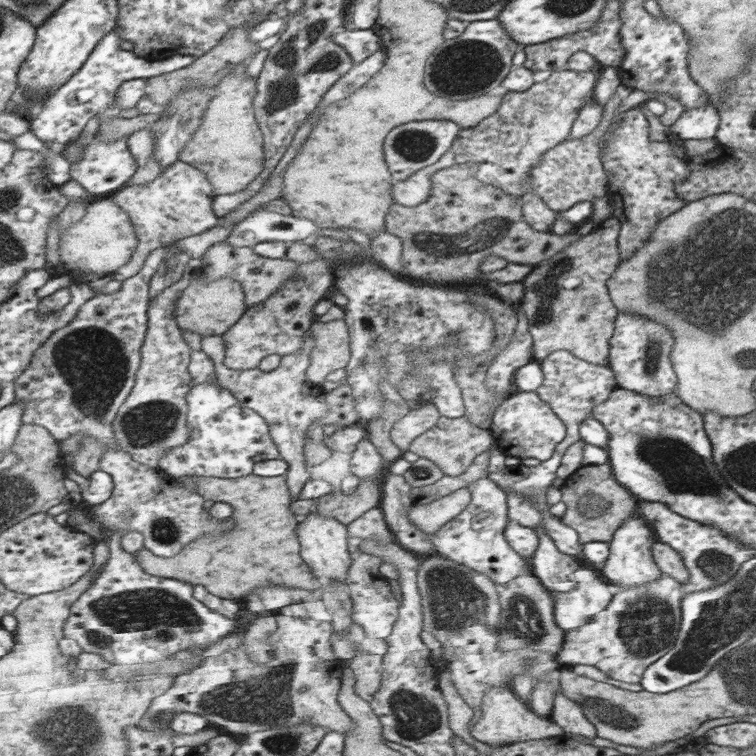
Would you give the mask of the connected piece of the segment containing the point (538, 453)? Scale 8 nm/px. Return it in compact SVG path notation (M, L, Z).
M517 392L503 398L503 402L491 414L491 426L487 428L493 436L493 448L503 456L535 458L539 462L547 462L555 450L555 446L565 438L565 424L553 414L551 406L541 400L537 392Z

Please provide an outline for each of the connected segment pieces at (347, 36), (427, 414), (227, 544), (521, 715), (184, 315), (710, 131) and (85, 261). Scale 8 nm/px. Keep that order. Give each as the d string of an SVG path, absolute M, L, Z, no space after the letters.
M345 30L341 34L335 34L333 40L349 52L349 56L353 58L353 64L359 64L367 56L383 50L381 38L373 30Z
M427 402L417 410L409 410L407 416L397 420L389 430L389 438L397 448L401 448L401 452L405 452L405 450L409 450L409 444L417 436L427 432L431 426L435 426L439 418L441 418L441 414L435 408L435 404Z
M249 474L249 478L235 478L235 480L223 480L223 478L197 478L201 490L199 494L205 496L207 500L213 500L215 504L231 504L235 508L235 520L239 522L237 524L237 530L227 534L225 538L217 538L217 540L211 540L211 538L205 538L205 540L199 540L195 544L191 544L189 548L185 548L177 558L161 558L157 556L155 552L143 548L139 552L133 552L135 560L141 564L141 568L153 576L159 576L159 578L175 578L175 580L181 580L181 582L189 582L193 586L203 586L207 588L211 594L219 596L219 598L227 598L227 600L249 600L249 596L257 594L257 588L265 588L265 586L279 586L279 588L289 588L289 590L317 590L317 588L323 588L323 604L331 610L331 626L333 626L333 636L337 636L339 640L343 638L343 634L355 624L351 620L351 598L345 594L343 586L337 584L337 586L331 586L331 584L321 584L313 572L309 570L309 566L305 564L305 560L301 558L301 544L299 544L299 536L297 536L297 520L293 516L293 510L291 510L291 490L289 490L289 484L287 484L287 478L285 476L271 476L271 478L263 478L263 476L255 476L255 474Z
M493 688L485 694L485 702L481 706L481 722L477 722L477 728L473 728L471 738L485 746L511 746L515 742L525 740L545 740L545 738L561 738L563 730L555 726L549 718L539 718L531 710L523 706L523 702L513 694L509 688Z
M205 268L193 272L191 280L191 286L177 300L177 324L185 334L199 334L203 340L211 336L225 336L233 326L237 326L237 322L241 322L241 318L249 310L243 284L233 278L209 280L209 272L205 272Z
M705 104L697 110L685 110L679 120L671 124L671 134L673 138L679 140L703 140L703 138L713 138L719 130L721 118L719 110L711 104Z
M113 196L101 198L97 202L91 202L85 218L75 222L75 226L71 226L61 236L59 244L61 268L57 276L71 276L73 270L87 274L115 276L121 268L125 268L133 260L139 244L141 242L131 214L125 208L121 208Z

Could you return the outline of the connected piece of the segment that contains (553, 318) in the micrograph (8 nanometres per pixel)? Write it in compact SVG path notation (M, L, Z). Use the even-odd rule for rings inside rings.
M609 216L595 226L593 232L571 242L561 254L555 254L547 262L541 262L531 270L531 274L521 282L525 294L519 302L519 312L529 320L529 332L533 336L533 356L541 362L555 350L567 350L573 356L607 366L609 340L615 330L615 304L575 304L575 298L585 298L585 302L609 302L607 280L611 272L619 270L619 242L621 220ZM583 294L583 296L579 296Z

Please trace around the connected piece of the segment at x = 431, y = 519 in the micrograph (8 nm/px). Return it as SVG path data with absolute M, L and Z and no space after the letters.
M463 488L463 490L457 490L455 494L435 500L431 504L415 506L415 508L411 504L409 522L415 524L421 532L437 532L449 520L459 516L467 508L469 502L471 502L471 492L467 488Z

